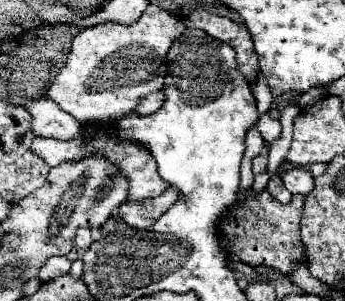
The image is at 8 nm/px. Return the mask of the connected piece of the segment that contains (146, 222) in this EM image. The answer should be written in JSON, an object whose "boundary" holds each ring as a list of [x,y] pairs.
{"boundary":[[[169,187],[159,197],[145,199],[145,201],[127,201],[119,205],[119,219],[125,221],[129,227],[149,227],[153,225],[163,211],[167,211],[175,201],[179,193],[177,189]]]}

